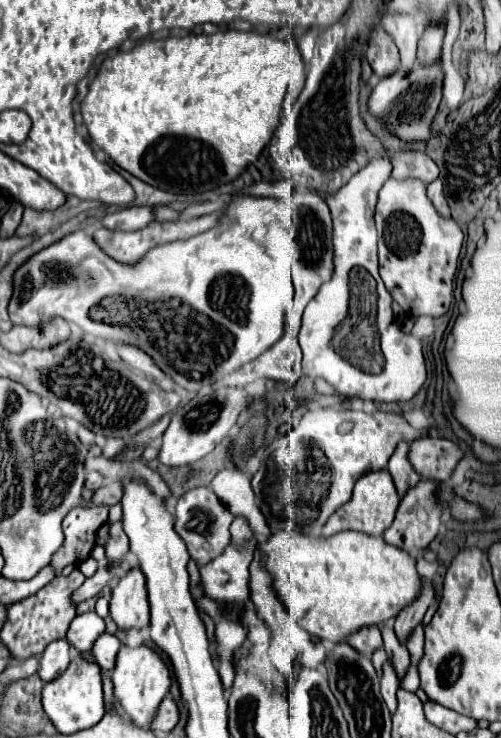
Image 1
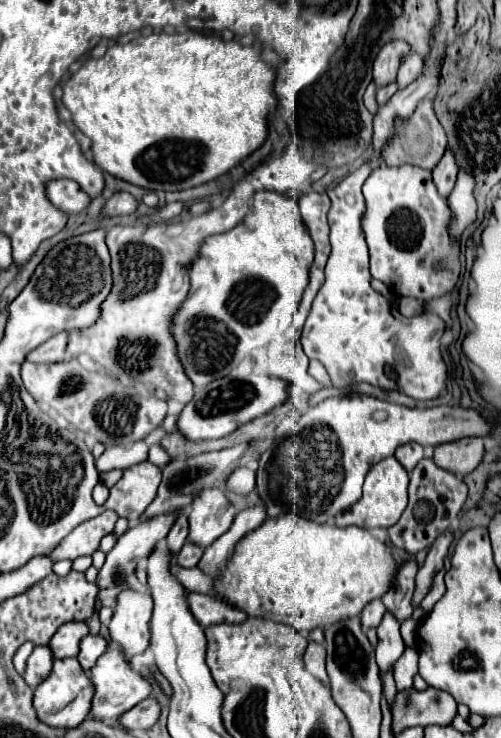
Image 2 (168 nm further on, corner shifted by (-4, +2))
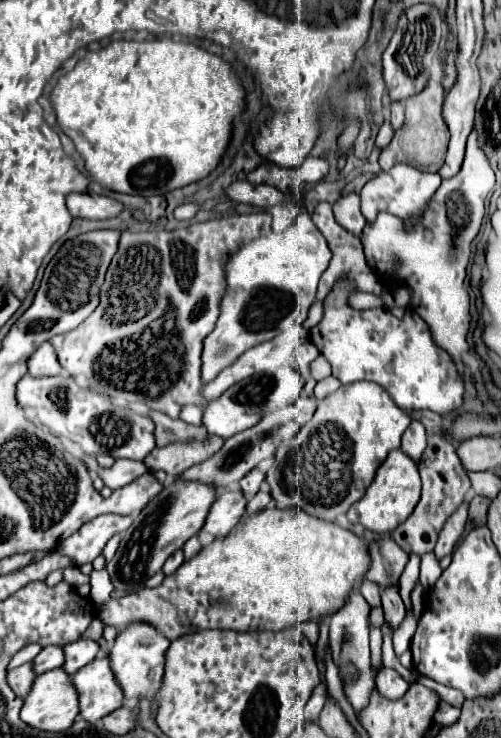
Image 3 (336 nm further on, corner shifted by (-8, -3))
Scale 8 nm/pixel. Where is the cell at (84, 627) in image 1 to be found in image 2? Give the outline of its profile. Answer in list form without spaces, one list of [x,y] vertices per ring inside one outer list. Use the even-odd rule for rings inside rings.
[[[70,621],[60,627],[60,631],[50,641],[50,647],[54,651],[56,659],[64,657],[76,657],[80,649],[80,641],[90,633],[90,627],[86,621]]]

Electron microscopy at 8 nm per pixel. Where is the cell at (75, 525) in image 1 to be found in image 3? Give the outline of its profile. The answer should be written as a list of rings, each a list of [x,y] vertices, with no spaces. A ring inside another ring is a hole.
[[[102,514],[94,520],[86,522],[78,532],[68,536],[60,544],[60,552],[70,556],[76,566],[84,562],[92,562],[96,556],[102,554],[106,542],[114,536],[124,532],[132,524],[132,516],[122,514]]]

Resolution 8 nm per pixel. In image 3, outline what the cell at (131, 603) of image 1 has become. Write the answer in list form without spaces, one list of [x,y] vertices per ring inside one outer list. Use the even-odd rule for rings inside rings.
[[[130,624],[130,628],[124,628],[118,634],[108,658],[110,658],[110,668],[126,700],[132,700],[132,698],[142,700],[142,698],[156,696],[164,678],[164,654],[168,644],[170,640],[166,640],[160,632],[154,632],[150,624]]]

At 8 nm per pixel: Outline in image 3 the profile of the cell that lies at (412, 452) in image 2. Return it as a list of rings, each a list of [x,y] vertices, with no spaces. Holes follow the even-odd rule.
[[[412,420],[412,424],[402,436],[402,452],[406,452],[408,456],[412,456],[414,462],[418,462],[424,448],[426,448],[426,430],[420,424],[420,420]]]

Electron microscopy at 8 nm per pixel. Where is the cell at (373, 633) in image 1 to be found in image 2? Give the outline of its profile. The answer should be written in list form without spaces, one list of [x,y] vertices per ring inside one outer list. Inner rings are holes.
[[[382,601],[378,603],[370,603],[370,607],[366,607],[366,611],[362,611],[362,629],[368,631],[372,627],[378,627],[382,621],[382,615],[386,613],[386,609],[382,607]]]

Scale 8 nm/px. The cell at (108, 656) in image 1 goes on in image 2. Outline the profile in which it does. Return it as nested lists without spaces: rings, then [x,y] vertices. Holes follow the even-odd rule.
[[[86,635],[86,639],[82,639],[80,643],[80,653],[78,653],[78,661],[82,663],[82,667],[86,667],[86,671],[90,671],[90,667],[96,665],[98,657],[106,651],[108,641],[102,635]]]

